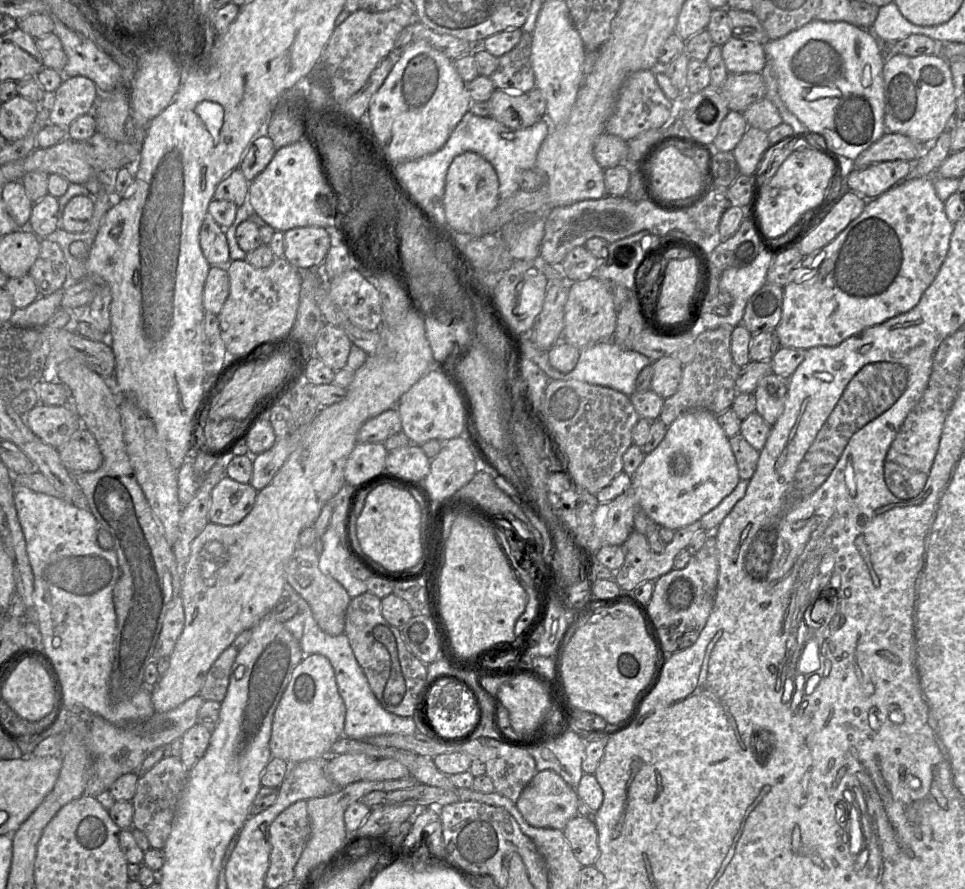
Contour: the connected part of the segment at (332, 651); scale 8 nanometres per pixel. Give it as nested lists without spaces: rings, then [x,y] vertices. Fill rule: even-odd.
[[[286,577],[281,599],[294,601],[299,607],[298,613],[304,615],[304,629],[300,640],[300,647],[304,655],[321,654],[329,660],[334,669],[338,692],[346,707],[345,737],[355,740],[366,740],[378,735],[412,735],[417,732],[417,727],[412,717],[397,716],[387,712],[380,705],[355,658],[346,634],[332,636],[325,633],[315,621],[309,604],[286,582]]]

